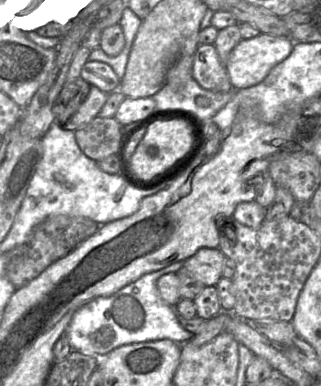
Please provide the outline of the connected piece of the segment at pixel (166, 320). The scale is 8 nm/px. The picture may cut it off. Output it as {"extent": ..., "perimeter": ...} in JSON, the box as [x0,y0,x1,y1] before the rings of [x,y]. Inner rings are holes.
{"extent":[65,261,194,356],"perimeter":[[[178,261],[145,274],[113,295],[96,298],[79,308],[65,331],[72,351],[105,356],[115,348],[127,344],[168,339],[182,345],[191,340],[194,335],[181,326],[174,306],[163,301],[156,286],[161,276],[175,273],[183,265],[184,261]]]}

